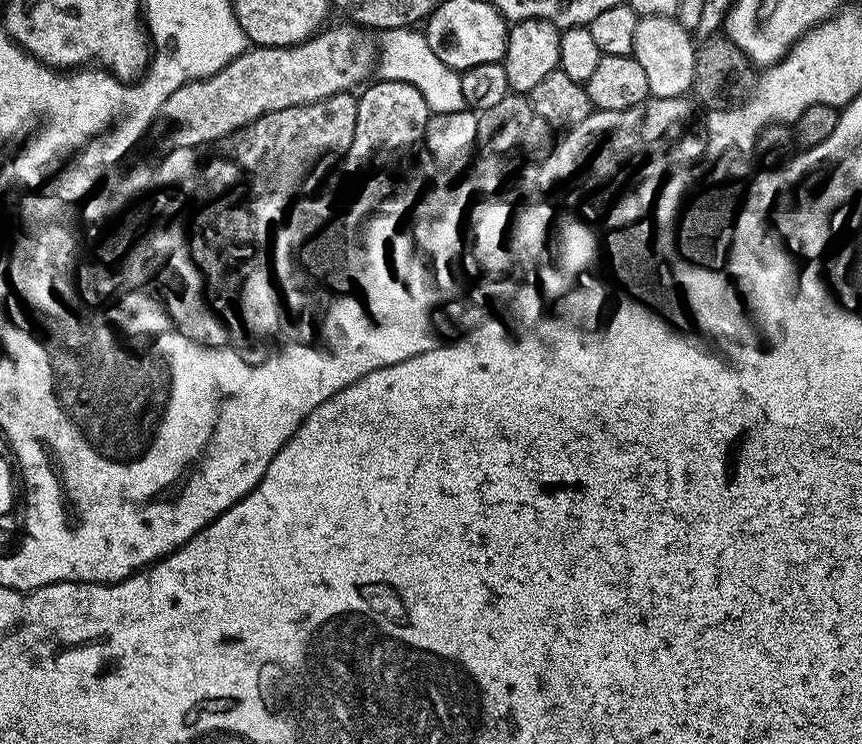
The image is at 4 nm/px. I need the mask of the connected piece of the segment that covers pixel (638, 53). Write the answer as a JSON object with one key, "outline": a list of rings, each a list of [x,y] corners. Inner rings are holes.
{"outline":[[[645,16],[641,19],[636,31],[634,55],[636,61],[642,65],[646,82],[650,82],[652,96],[674,98],[691,93],[697,50],[697,45],[692,44],[692,39],[693,33],[687,32],[673,17]]]}

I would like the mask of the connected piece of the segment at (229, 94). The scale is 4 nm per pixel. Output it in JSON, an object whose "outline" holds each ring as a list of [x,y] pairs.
{"outline":[[[351,22],[340,23],[344,24],[336,24],[333,28],[325,27],[303,44],[294,44],[291,48],[249,47],[241,56],[222,66],[218,74],[210,74],[201,80],[191,80],[178,86],[178,90],[174,90],[174,94],[170,94],[166,102],[162,102],[154,132],[160,135],[161,142],[168,150],[175,148],[200,150],[203,149],[203,144],[212,144],[220,139],[223,141],[239,128],[245,128],[250,122],[262,118],[262,114],[270,114],[274,110],[284,110],[290,106],[309,104],[339,92],[352,92],[355,84],[363,85],[373,75],[378,57],[378,44],[376,48],[375,42],[368,37],[371,35],[365,29]]]}

